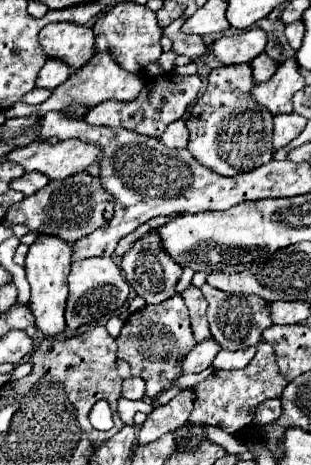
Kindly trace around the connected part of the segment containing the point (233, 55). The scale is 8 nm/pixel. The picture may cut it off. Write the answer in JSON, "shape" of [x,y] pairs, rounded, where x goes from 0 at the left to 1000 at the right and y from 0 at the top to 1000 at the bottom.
{"shape":[[[836,60],[791,65],[759,77],[714,77],[682,95],[682,116],[714,138],[785,138],[849,112],[855,69]]]}

